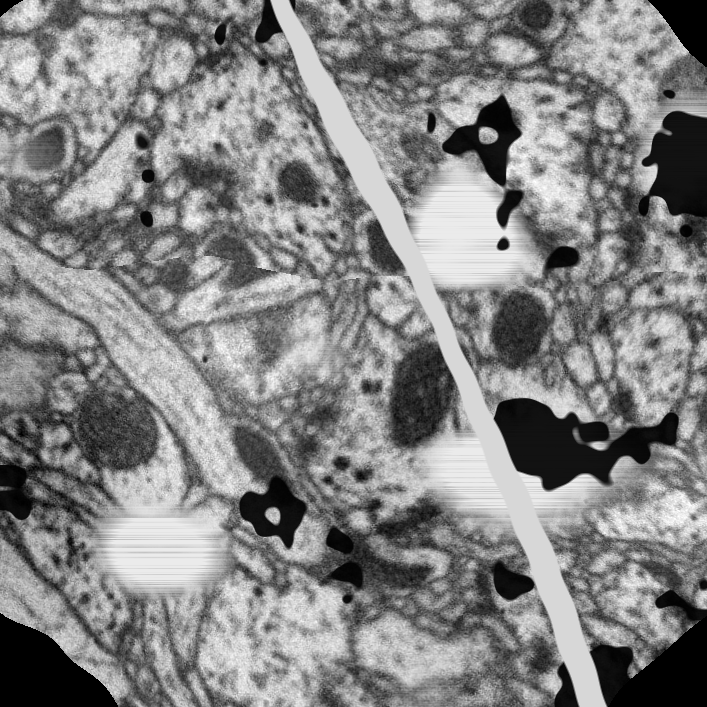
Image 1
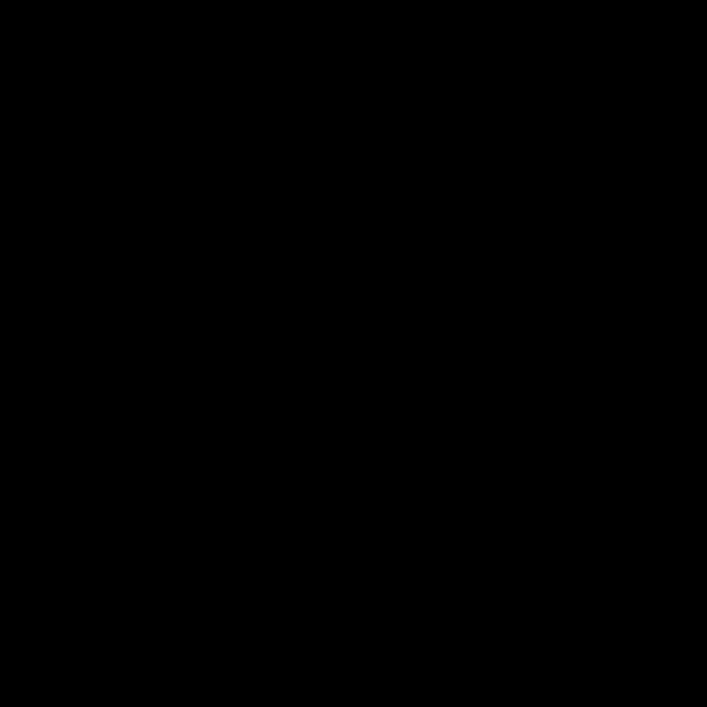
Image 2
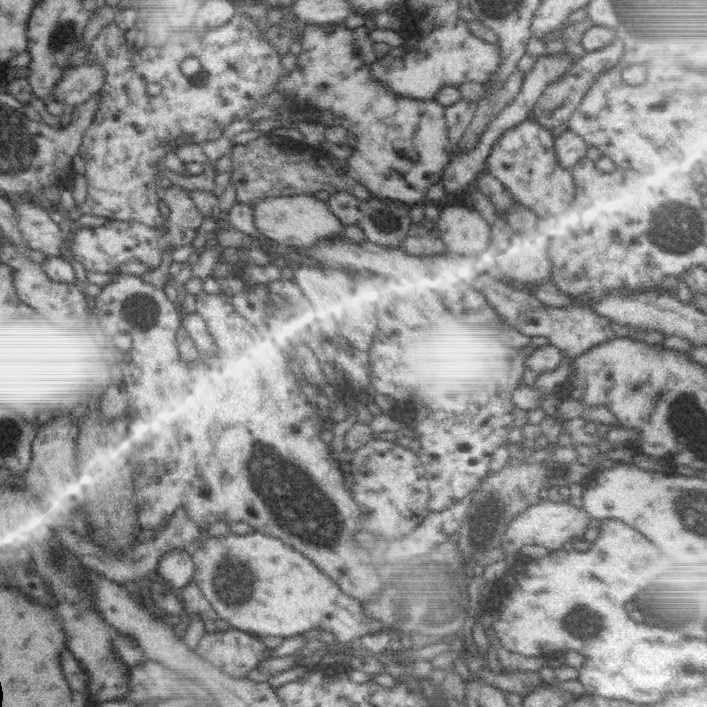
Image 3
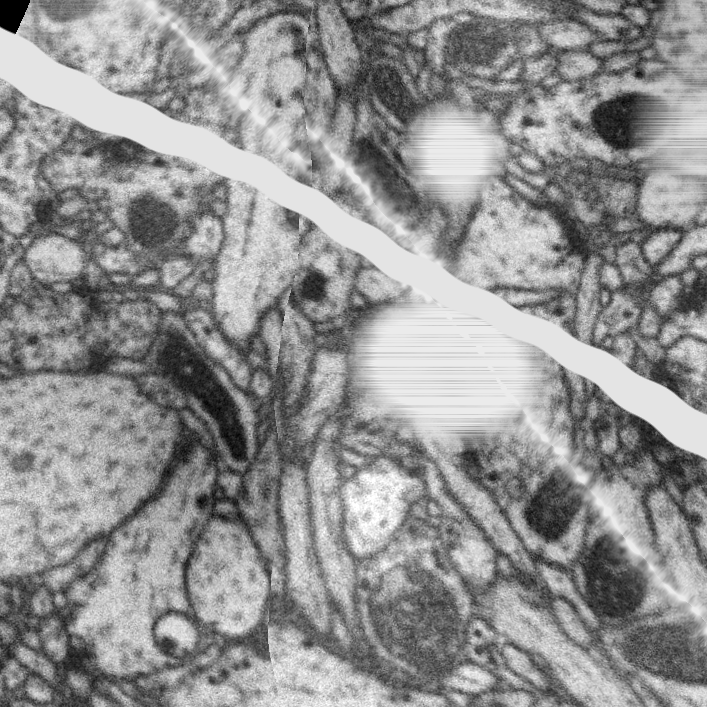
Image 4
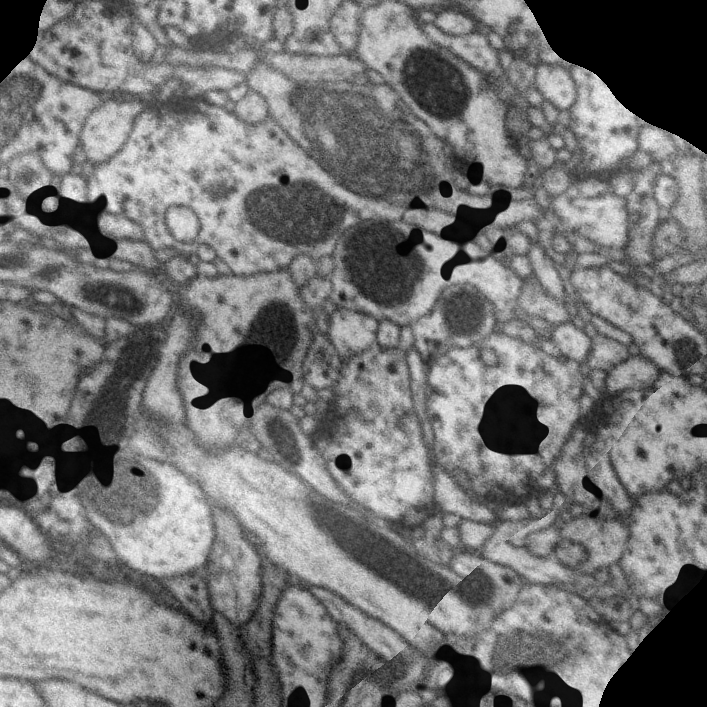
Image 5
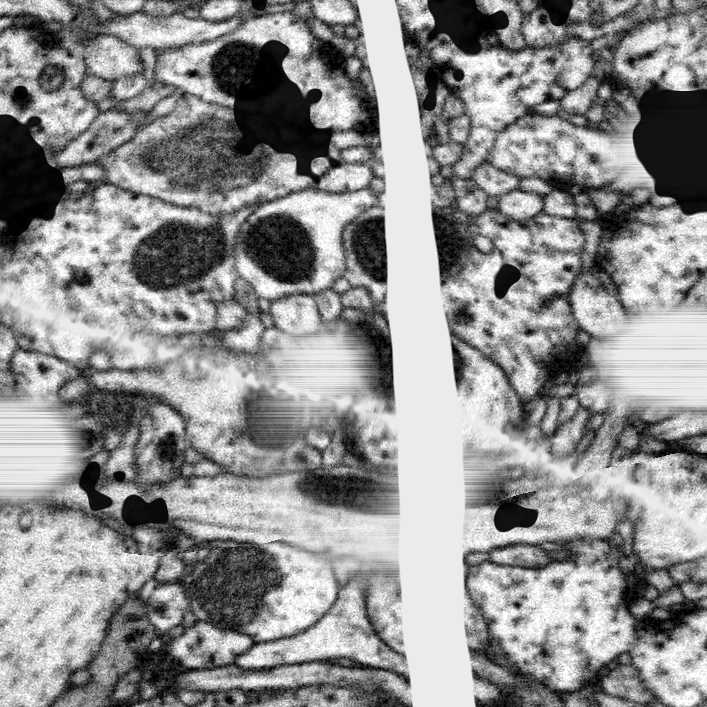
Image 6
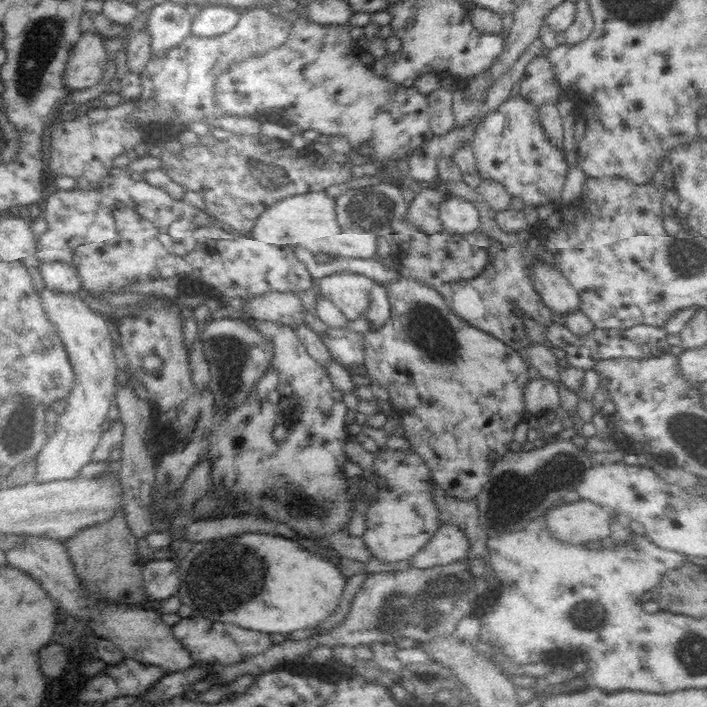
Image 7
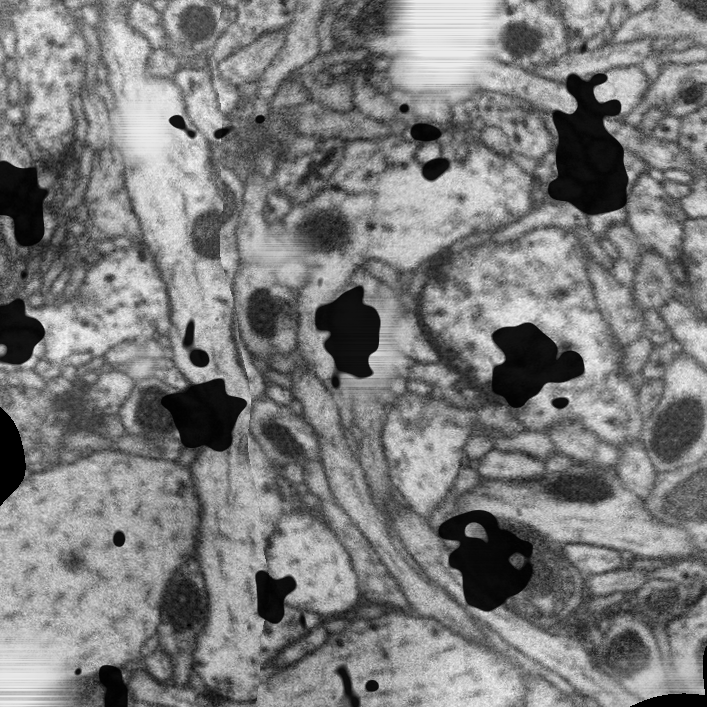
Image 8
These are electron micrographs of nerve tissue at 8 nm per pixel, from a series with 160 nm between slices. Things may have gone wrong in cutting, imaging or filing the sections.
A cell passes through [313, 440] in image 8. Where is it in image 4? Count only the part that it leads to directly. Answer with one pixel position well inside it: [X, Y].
[233, 419]

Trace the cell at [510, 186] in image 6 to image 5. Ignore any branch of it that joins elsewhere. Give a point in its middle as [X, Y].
[542, 269]

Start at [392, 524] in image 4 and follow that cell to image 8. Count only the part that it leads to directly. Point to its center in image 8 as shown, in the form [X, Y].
[421, 438]

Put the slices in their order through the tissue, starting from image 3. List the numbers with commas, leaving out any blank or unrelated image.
3, 7, 1, 6, 5, 8, 4

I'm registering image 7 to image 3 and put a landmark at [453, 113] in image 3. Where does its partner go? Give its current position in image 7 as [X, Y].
[438, 101]

